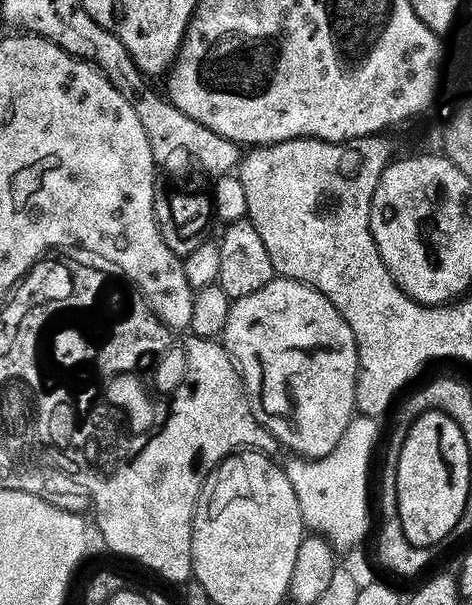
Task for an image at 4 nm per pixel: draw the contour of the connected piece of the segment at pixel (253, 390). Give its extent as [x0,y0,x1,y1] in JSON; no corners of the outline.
[222,277,360,460]

